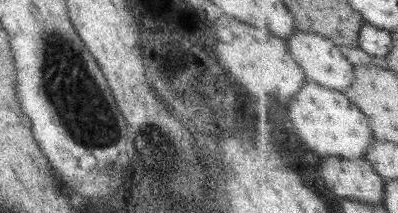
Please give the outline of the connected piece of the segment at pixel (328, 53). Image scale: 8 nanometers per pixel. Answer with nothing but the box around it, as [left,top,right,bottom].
[289,31,355,90]

